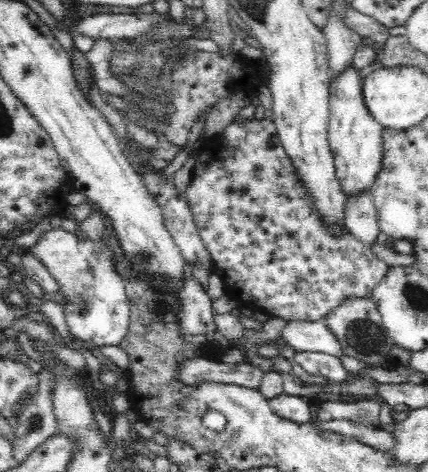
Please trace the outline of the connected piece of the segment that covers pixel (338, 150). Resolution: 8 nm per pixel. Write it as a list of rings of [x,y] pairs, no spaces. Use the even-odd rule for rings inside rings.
[[[352,64],[341,75],[332,78],[329,85],[328,144],[333,151],[337,179],[346,196],[357,196],[365,190],[370,192],[383,162],[384,126],[371,116],[363,100],[362,88],[363,79]]]

